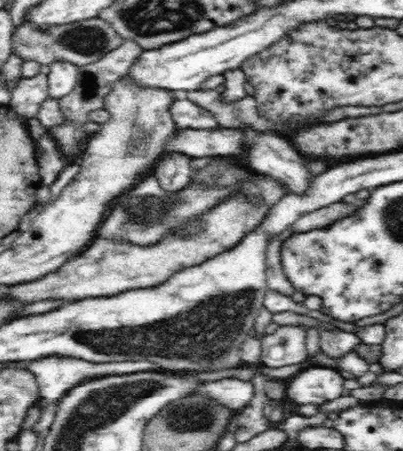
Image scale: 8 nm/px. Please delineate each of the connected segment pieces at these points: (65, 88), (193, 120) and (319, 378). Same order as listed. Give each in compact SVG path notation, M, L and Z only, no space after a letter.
M56 60L46 66L50 99L57 102L73 90L79 78L79 68L66 60Z
M181 94L176 95L168 104L168 111L172 115L174 124L180 128L218 127L214 115L210 111Z
M309 366L302 370L302 374L294 375L292 382L288 384L288 396L286 399L295 406L322 406L330 400L336 400L347 394L342 386L344 378L322 366Z

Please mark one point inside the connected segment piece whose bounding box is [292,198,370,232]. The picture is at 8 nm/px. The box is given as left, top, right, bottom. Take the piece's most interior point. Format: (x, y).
(318, 218)

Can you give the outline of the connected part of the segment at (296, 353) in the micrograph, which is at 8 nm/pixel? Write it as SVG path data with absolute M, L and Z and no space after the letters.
M281 324L274 334L262 340L257 366L280 368L306 361L308 356L308 330L306 326Z

